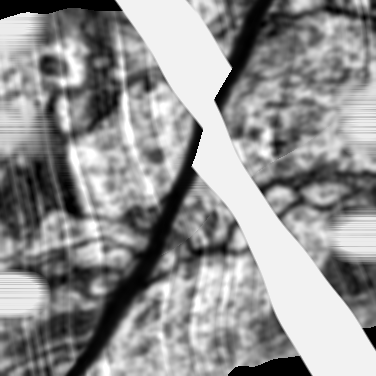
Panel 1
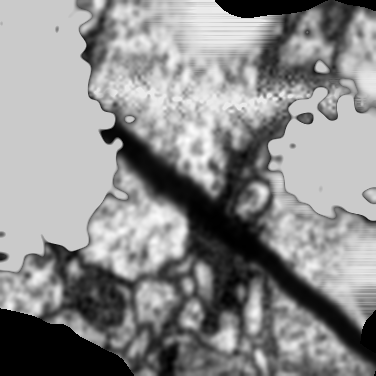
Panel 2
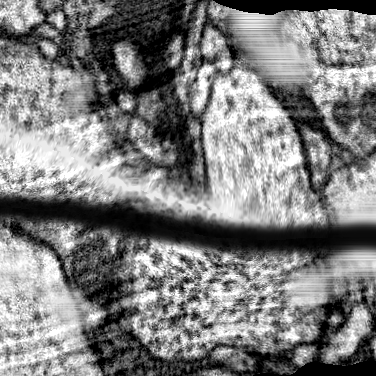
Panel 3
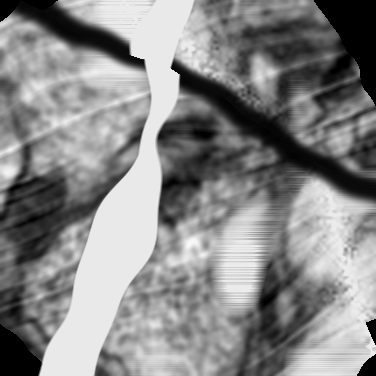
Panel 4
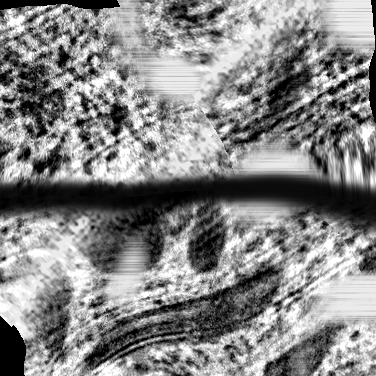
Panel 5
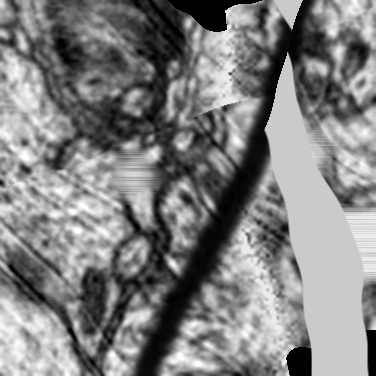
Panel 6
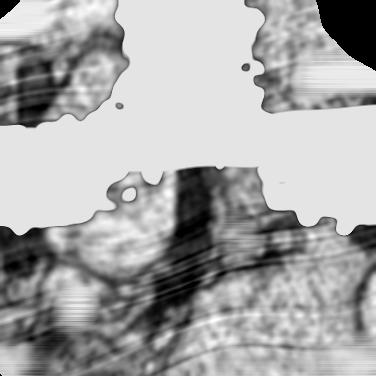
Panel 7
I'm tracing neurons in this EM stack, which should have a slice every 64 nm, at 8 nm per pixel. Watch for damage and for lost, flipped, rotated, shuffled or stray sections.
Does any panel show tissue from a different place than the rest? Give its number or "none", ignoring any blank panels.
5

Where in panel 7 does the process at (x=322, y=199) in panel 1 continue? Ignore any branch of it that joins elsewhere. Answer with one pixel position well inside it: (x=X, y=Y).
(x=281, y=237)

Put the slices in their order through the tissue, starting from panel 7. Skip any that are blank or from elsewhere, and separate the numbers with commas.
7, 2, 4, 3, 6, 1

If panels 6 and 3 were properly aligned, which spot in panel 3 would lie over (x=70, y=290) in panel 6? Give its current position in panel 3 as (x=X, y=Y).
(x=63, y=242)

